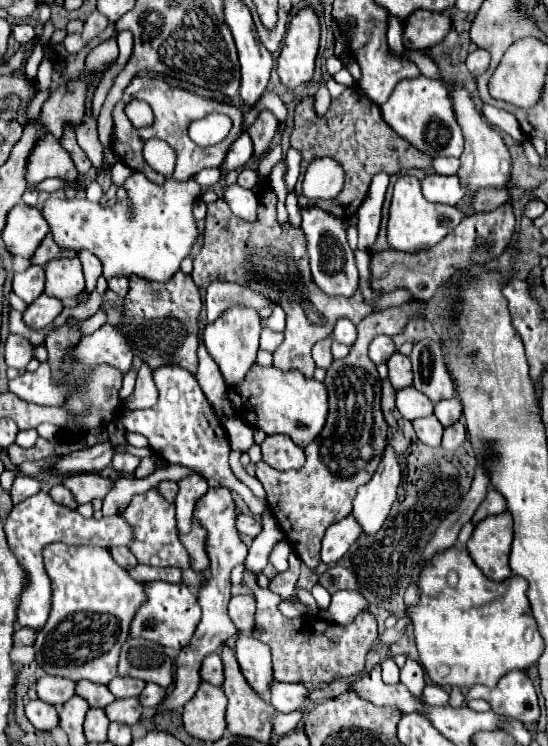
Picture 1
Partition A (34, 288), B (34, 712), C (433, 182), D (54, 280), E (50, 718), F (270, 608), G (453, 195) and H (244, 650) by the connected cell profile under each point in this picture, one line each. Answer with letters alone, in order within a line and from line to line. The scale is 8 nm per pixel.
A
B E
C G
D
F
H

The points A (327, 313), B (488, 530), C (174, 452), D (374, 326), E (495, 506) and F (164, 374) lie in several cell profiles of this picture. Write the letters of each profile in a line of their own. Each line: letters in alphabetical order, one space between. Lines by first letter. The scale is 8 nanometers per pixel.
A
B
C F
D
E

